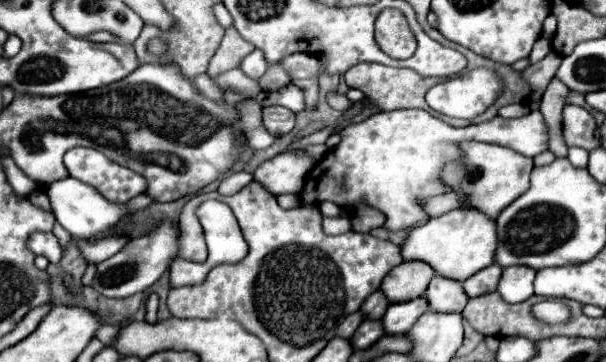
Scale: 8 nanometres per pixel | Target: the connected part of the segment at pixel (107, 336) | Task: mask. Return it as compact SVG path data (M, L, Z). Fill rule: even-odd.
M102 321L99 330L97 330L96 337L106 346L110 346L114 341L114 338L116 338L116 336L118 335L118 332L119 327Z

